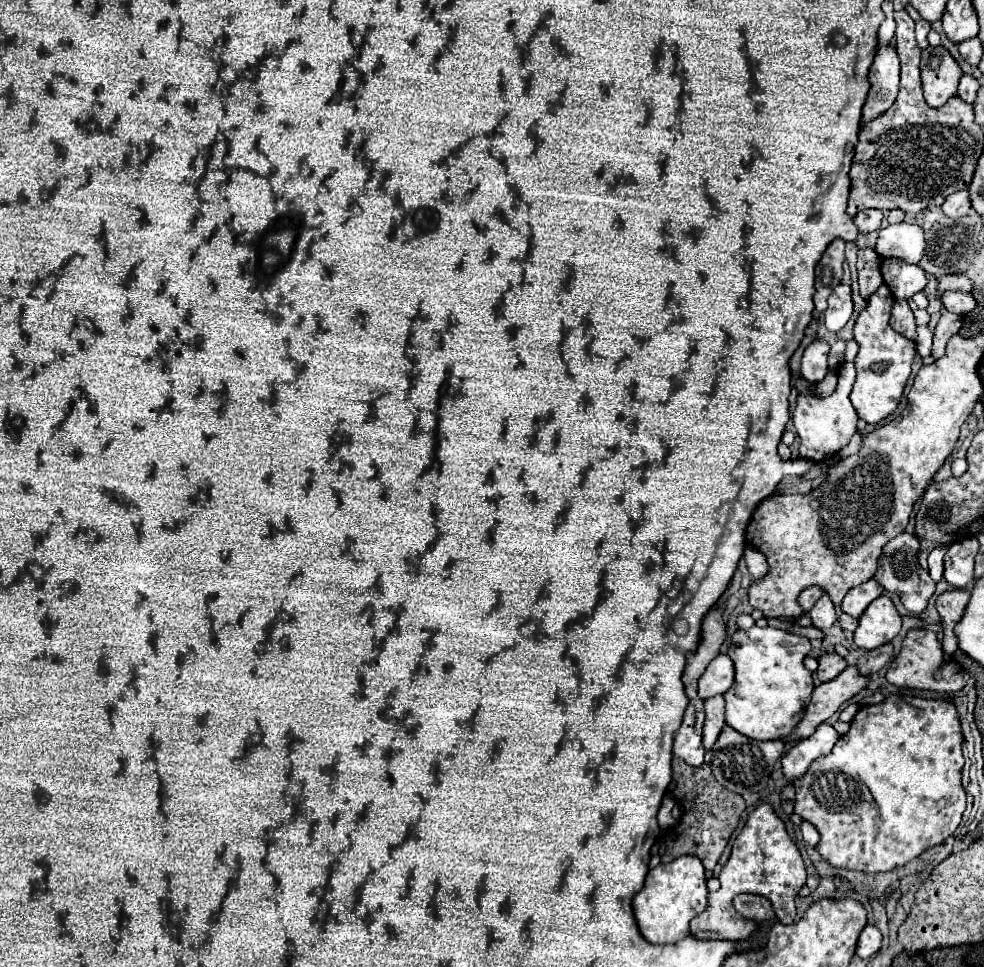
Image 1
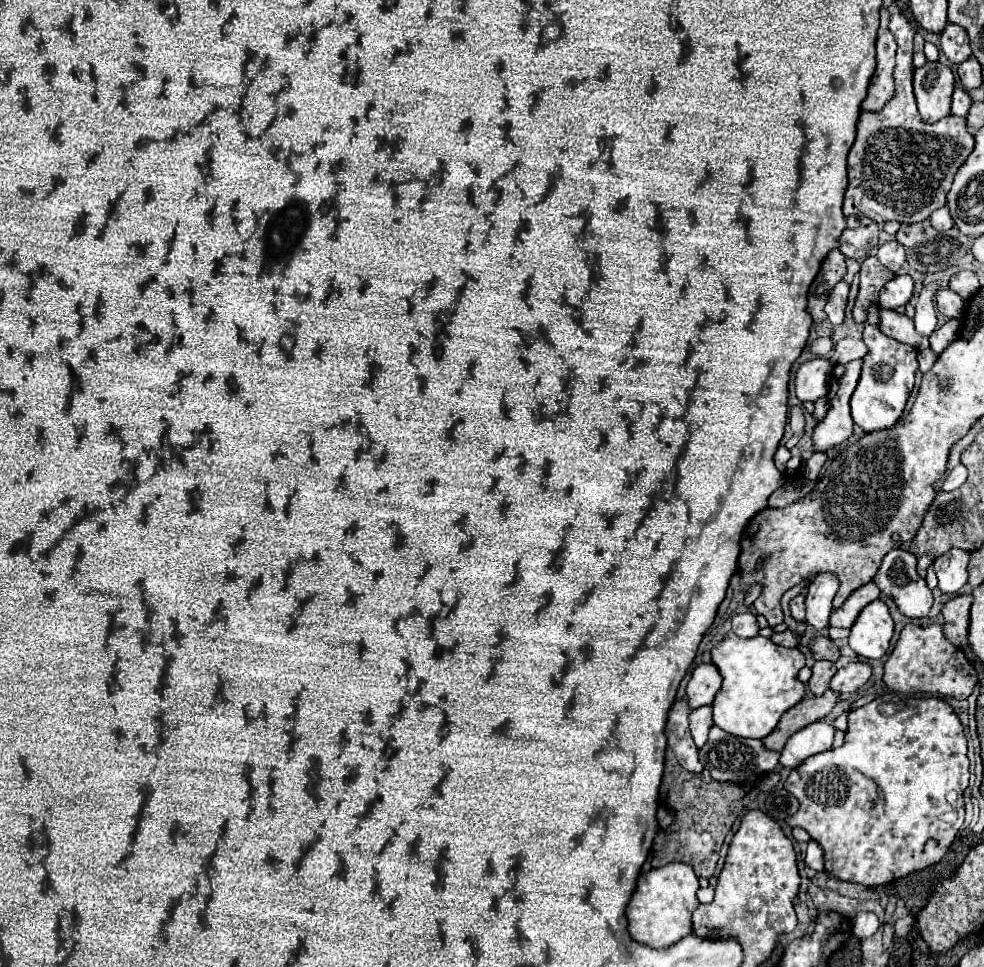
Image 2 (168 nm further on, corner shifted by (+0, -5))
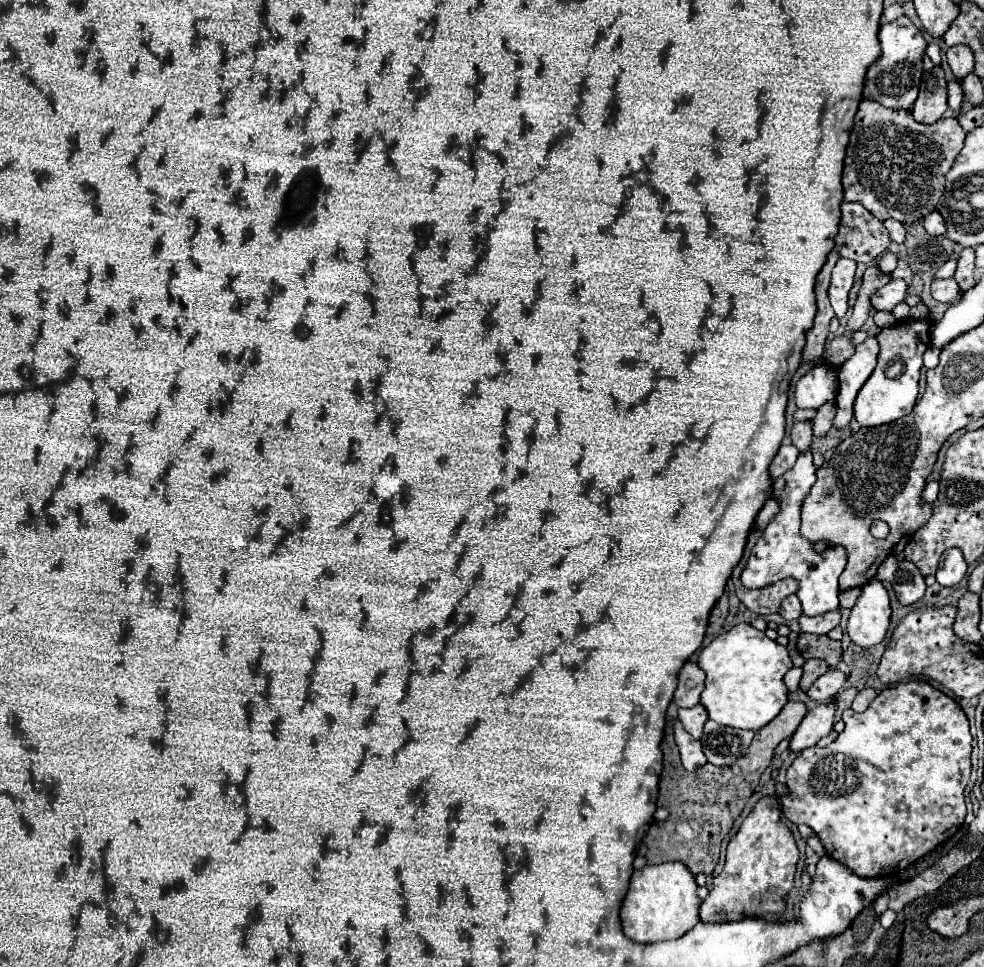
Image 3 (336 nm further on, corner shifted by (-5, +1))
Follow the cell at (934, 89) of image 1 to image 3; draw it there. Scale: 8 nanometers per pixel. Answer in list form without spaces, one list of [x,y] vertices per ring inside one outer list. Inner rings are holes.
[[[935,66],[933,70],[927,70],[923,76],[919,96],[911,108],[911,114],[921,124],[933,124],[943,116],[945,110],[947,110],[947,82],[941,66]]]

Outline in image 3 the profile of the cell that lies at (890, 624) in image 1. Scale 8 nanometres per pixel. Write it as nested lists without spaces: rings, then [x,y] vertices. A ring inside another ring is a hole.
[[[873,578],[861,588],[861,596],[851,608],[845,632],[857,646],[871,648],[885,638],[885,632],[889,628],[889,616],[891,606],[887,590],[877,578]]]

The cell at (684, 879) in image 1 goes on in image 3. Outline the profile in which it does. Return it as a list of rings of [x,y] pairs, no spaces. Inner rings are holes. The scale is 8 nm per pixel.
[[[665,862],[657,866],[643,866],[641,870],[633,872],[627,894],[621,902],[623,932],[627,938],[639,944],[681,938],[701,920],[699,906],[701,906],[701,898],[697,898],[695,878],[683,864]]]

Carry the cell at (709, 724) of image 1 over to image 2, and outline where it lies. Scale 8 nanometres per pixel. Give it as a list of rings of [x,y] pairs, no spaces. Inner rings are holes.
[[[702,706],[702,708],[696,708],[690,712],[690,732],[692,732],[692,738],[698,748],[702,748],[704,742],[708,740],[708,732],[710,732],[712,724],[714,724],[714,720],[712,720],[710,706]]]

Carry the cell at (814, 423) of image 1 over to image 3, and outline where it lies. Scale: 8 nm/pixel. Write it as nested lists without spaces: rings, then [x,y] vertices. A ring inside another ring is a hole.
[[[869,336],[863,344],[857,346],[855,354],[841,366],[839,370],[839,394],[835,400],[837,416],[833,426],[845,428],[849,426],[853,418],[853,402],[865,380],[871,376],[875,364],[877,364],[879,344],[875,336]]]

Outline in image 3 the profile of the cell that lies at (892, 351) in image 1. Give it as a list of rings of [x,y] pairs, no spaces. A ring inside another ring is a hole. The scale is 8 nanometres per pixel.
[[[903,320],[893,328],[885,328],[877,334],[881,352],[875,372],[863,384],[855,400],[855,420],[861,426],[881,426],[899,420],[915,406],[919,392],[919,370],[923,366],[921,356],[929,348],[929,322],[927,320]]]

